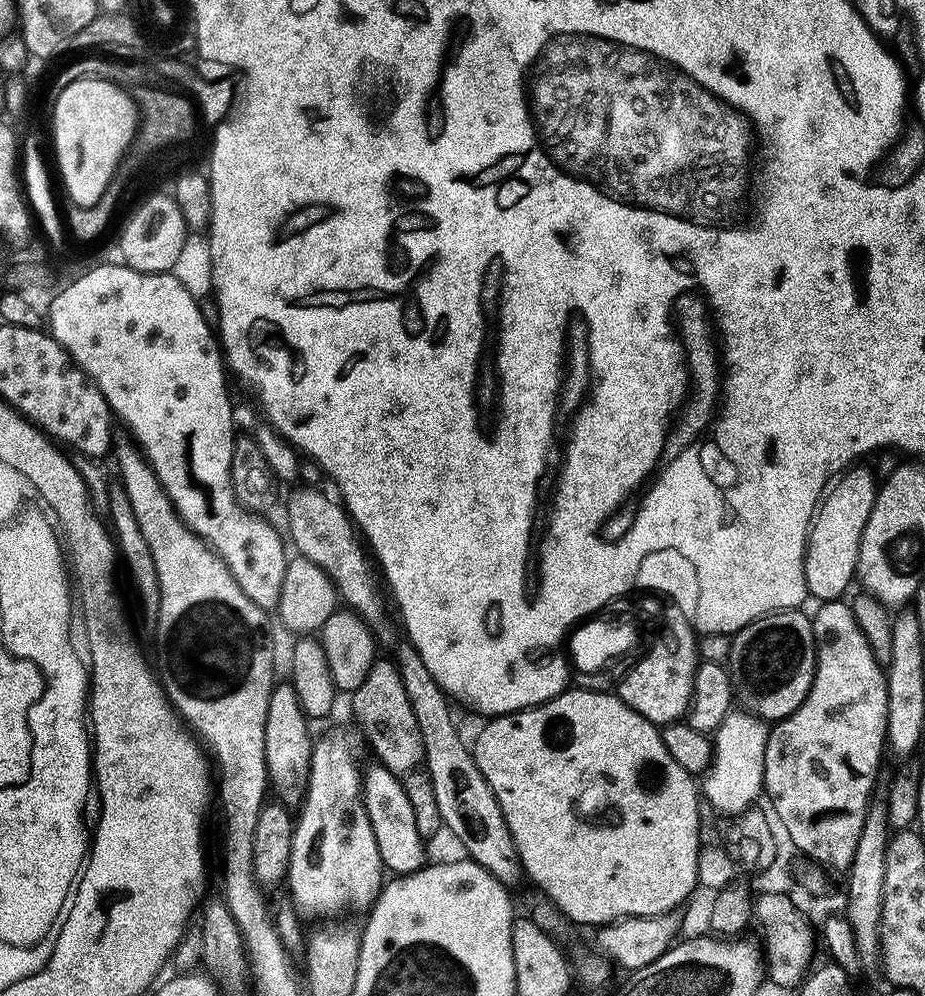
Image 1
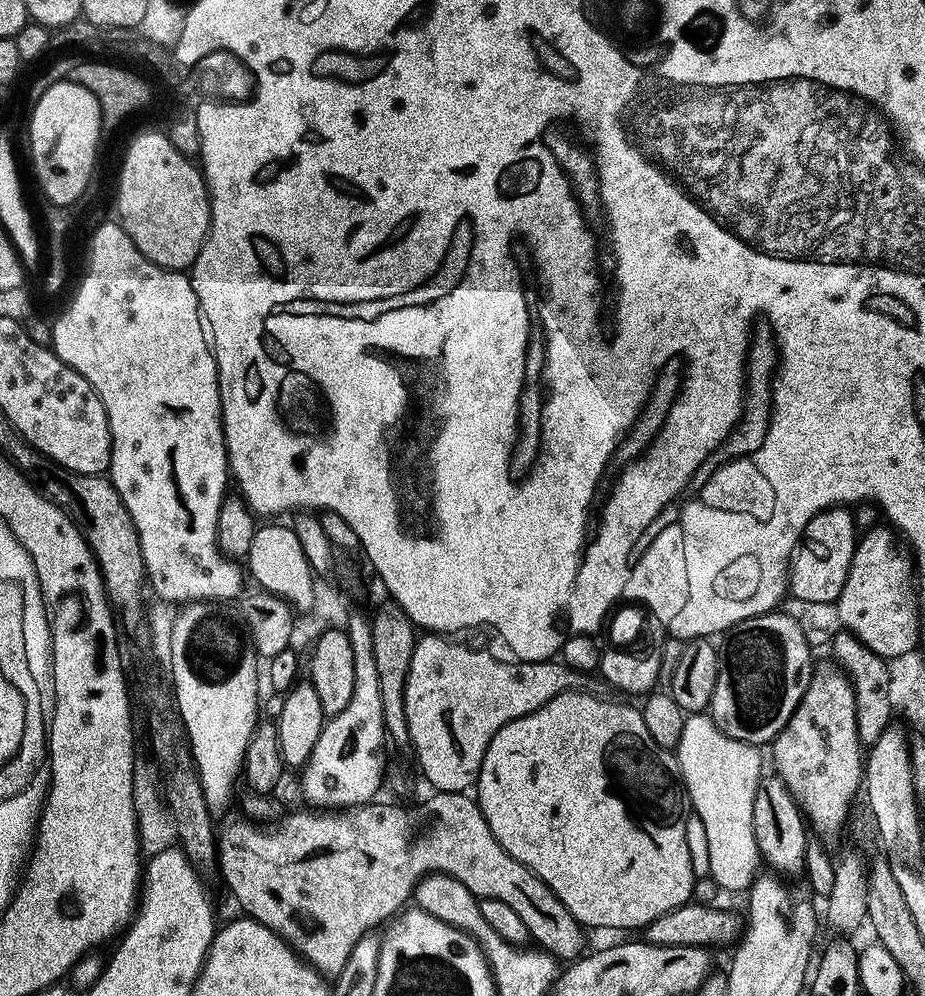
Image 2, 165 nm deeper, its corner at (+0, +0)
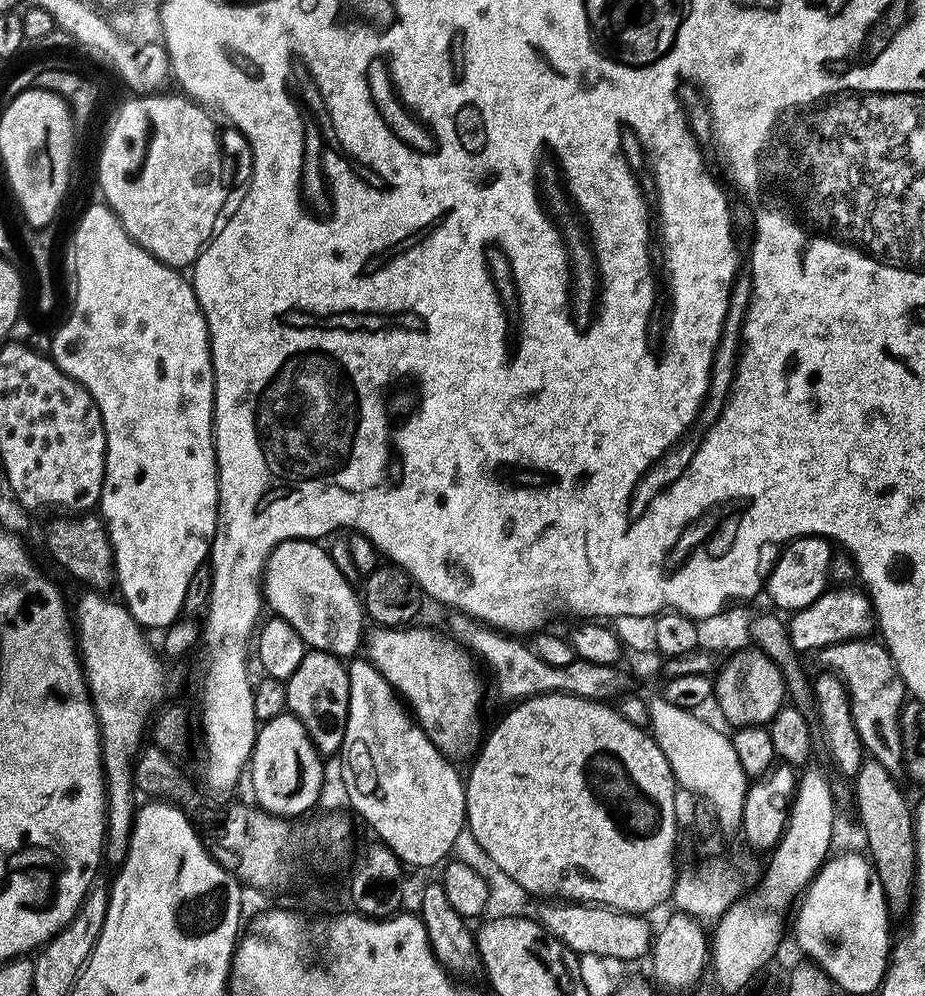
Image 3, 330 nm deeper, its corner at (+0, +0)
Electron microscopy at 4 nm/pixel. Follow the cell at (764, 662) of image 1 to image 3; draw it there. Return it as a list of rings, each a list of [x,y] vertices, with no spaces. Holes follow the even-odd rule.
[[[756,646],[736,650],[727,657],[720,677],[715,677],[714,703],[720,712],[736,728],[745,728],[755,724],[768,726],[781,707],[786,704],[784,675],[771,658]]]

